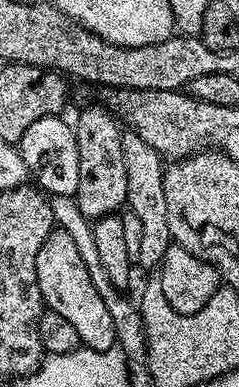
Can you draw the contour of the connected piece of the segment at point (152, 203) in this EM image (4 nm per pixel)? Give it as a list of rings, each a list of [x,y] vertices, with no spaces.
[[[132,132],[123,133],[124,172],[127,173],[126,206],[140,220],[140,256],[137,265],[144,268],[157,269],[173,243],[171,229],[168,227],[168,204],[165,203],[163,172],[165,163],[161,155],[152,148],[152,144],[144,144],[140,136]]]

